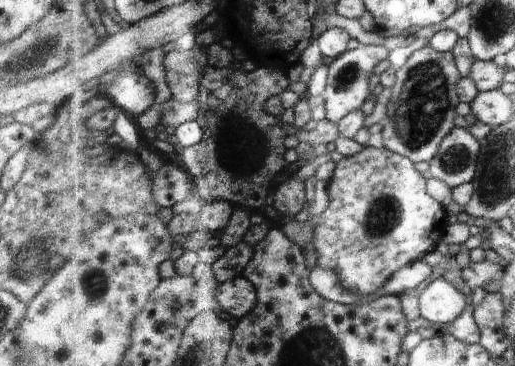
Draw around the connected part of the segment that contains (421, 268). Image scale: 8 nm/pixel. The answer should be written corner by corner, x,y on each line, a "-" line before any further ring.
419,259
419,261
407,264
401,273
397,272
395,276
389,280
387,287
385,287
379,295
385,295
389,293
390,295
403,295
411,289
419,287
421,283
425,283
427,279
431,279
433,275
433,265
425,260

